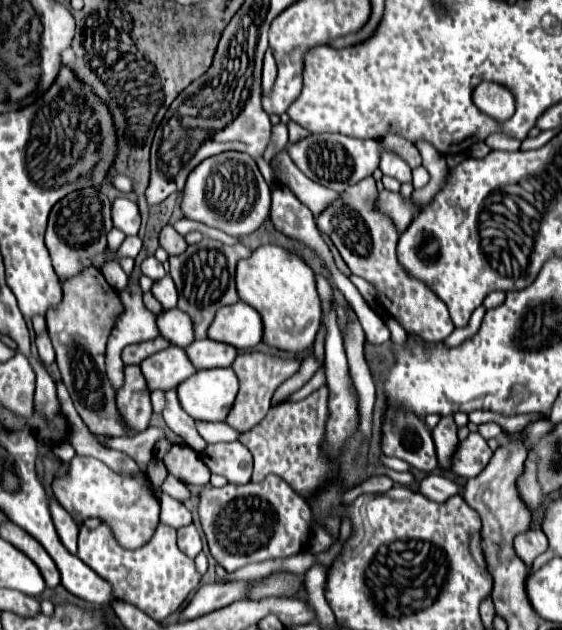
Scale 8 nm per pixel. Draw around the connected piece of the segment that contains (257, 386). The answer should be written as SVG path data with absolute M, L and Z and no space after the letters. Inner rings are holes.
M260 351L240 353L236 357L236 361L232 363L232 369L236 371L238 379L240 379L240 391L238 391L236 403L234 403L228 419L226 419L230 423L230 427L234 427L234 429L244 433L244 431L252 429L254 425L258 425L258 419L260 419L260 411L258 409L268 409L270 407L272 393L278 389L278 385L284 383L284 379L296 375L300 365L302 365L300 359L282 359L278 355L260 353Z

